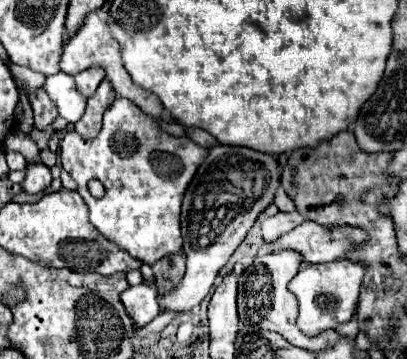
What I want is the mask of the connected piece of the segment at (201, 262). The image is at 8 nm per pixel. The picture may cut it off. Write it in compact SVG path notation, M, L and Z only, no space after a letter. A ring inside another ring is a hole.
M217 145L209 149L209 157L203 161L193 181L189 183L181 207L181 231L187 255L187 271L179 287L159 299L163 309L179 313L189 311L203 301L217 273L229 261L231 253L245 239L257 217L273 203L277 187L279 163L273 155L229 145Z

